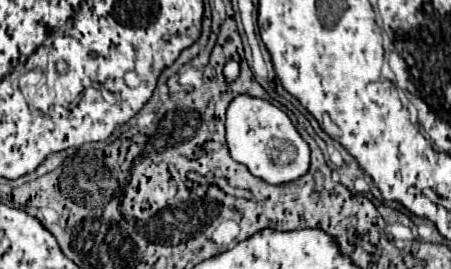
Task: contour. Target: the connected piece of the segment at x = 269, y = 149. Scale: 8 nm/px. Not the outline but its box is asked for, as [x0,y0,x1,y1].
[226,94,310,184]

